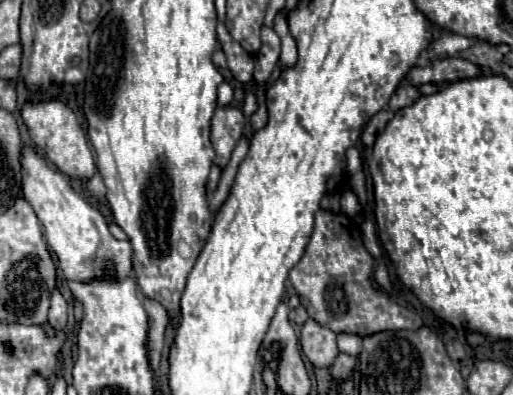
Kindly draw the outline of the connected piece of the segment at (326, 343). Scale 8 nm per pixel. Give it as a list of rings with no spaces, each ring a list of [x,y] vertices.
[[[303,327],[301,349],[315,367],[329,367],[339,349],[335,349],[335,333],[329,327]]]

